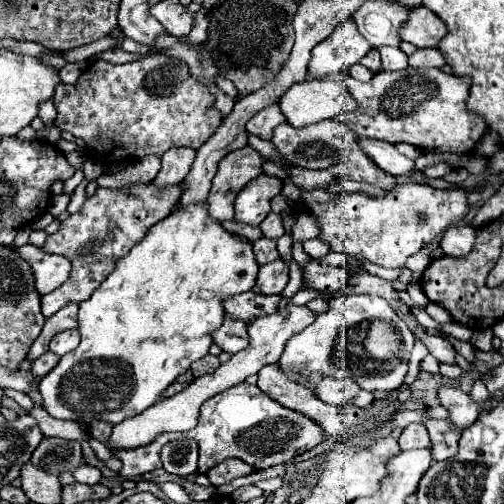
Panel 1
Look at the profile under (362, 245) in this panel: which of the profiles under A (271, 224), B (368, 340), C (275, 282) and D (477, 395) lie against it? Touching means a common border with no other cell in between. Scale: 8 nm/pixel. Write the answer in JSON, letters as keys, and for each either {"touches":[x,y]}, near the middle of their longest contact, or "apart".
{"A":"apart","B":"apart","C":"apart","D":"apart"}

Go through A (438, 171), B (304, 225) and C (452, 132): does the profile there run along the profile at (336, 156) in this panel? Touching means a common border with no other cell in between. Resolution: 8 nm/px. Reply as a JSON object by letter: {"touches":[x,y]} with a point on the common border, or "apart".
{"A":"apart","B":"apart","C":{"touches":[348,126]}}

